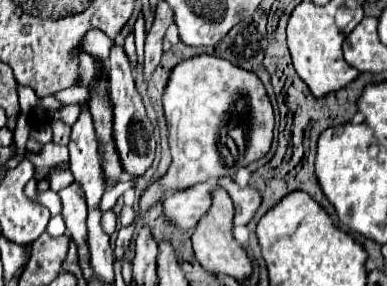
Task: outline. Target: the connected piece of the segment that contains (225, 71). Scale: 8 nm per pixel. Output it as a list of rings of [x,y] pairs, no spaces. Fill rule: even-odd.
[[[196,55],[172,67],[162,95],[162,105],[168,121],[168,145],[172,153],[172,163],[168,171],[140,195],[140,213],[146,213],[152,205],[166,197],[166,193],[192,187],[212,177],[220,179],[224,175],[234,175],[238,167],[246,167],[248,163],[266,155],[270,149],[274,113],[266,89],[256,73],[240,69],[226,59],[214,55]],[[242,95],[248,97],[248,123],[252,125],[252,131],[248,133],[244,159],[226,159],[222,157],[218,145],[220,129],[226,125],[232,105]]]

